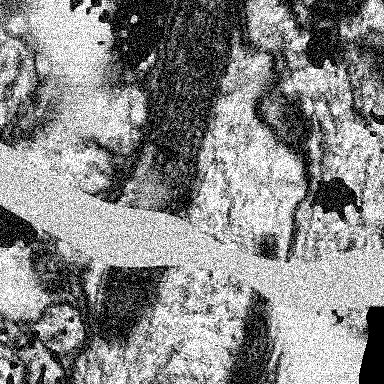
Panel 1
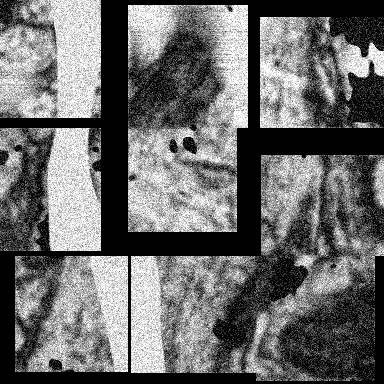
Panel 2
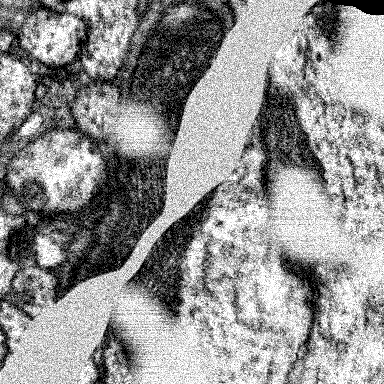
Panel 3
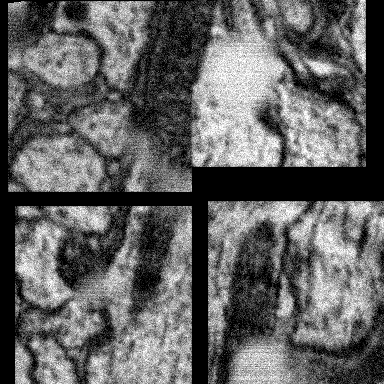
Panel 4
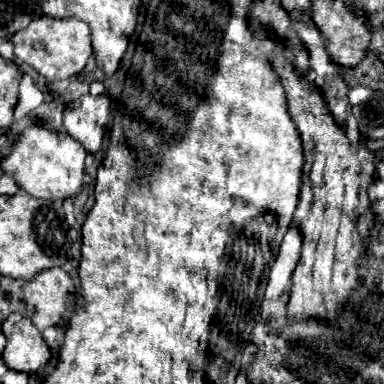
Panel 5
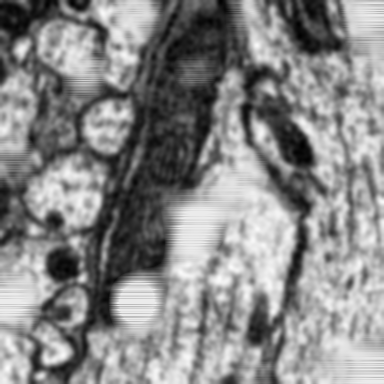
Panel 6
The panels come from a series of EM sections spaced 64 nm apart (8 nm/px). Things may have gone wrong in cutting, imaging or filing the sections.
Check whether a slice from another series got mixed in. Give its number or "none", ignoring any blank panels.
none

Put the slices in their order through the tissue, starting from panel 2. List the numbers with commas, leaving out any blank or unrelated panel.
2, 5, 4, 1, 6, 3

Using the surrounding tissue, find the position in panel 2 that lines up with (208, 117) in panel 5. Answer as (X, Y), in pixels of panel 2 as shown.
(225, 112)

